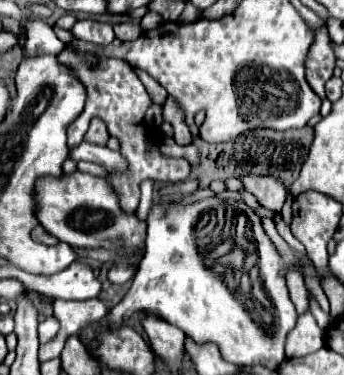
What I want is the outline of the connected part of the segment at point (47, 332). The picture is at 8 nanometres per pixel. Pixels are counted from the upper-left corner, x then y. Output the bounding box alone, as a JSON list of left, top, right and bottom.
[38,315,60,343]

